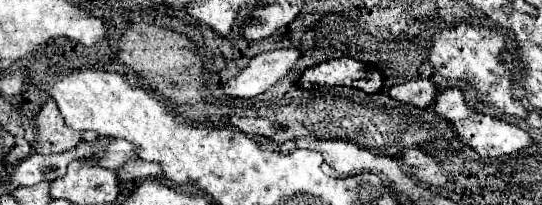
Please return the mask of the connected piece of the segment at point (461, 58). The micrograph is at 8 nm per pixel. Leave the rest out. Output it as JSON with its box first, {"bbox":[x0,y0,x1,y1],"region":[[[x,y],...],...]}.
{"bbox":[428,24,512,114],"region":[[[460,24],[444,28],[444,32],[440,30],[432,38],[432,46],[428,50],[428,64],[448,80],[462,80],[462,82],[466,80],[478,92],[478,102],[496,106],[504,114],[508,114],[508,104],[512,98],[512,82],[510,72],[504,68],[504,64],[498,64],[498,56],[506,50],[504,46],[506,44],[502,32],[490,30],[486,26]]]}

